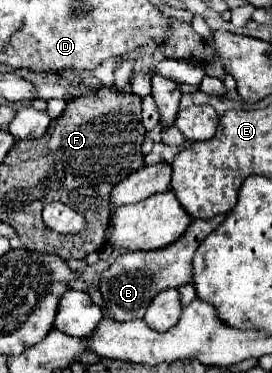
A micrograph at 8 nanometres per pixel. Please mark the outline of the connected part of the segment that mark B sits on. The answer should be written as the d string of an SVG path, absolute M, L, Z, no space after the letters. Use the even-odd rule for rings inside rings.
M219 215L215 219L193 219L189 229L171 245L151 251L129 251L125 255L119 255L113 265L101 275L101 295L105 305L109 307L111 315L121 321L133 321L143 319L147 305L153 301L153 297L165 289L179 289L187 283L191 283L191 261L193 253L197 251L199 243L221 223L225 221L225 215Z

